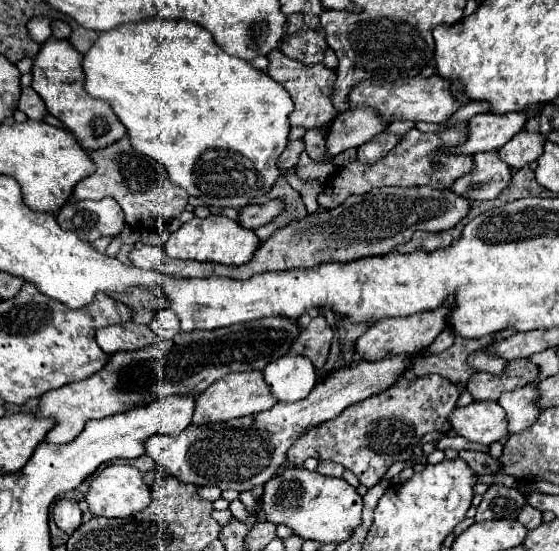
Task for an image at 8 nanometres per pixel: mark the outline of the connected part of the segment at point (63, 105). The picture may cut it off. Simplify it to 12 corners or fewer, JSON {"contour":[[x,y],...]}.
{"contour":[[49,37],[31,87],[83,149],[127,129],[107,101],[89,97],[83,53]]}

